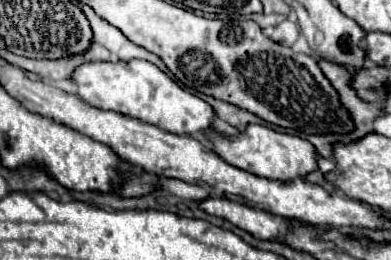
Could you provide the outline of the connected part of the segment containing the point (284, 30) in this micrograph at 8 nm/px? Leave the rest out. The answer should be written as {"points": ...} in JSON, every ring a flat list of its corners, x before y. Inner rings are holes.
{"points":[[289,19,279,23,275,27,275,33,271,35,273,41,277,41,281,45,287,45,287,47,291,47,297,41,297,37,299,37,299,25,295,21,289,21]]}

